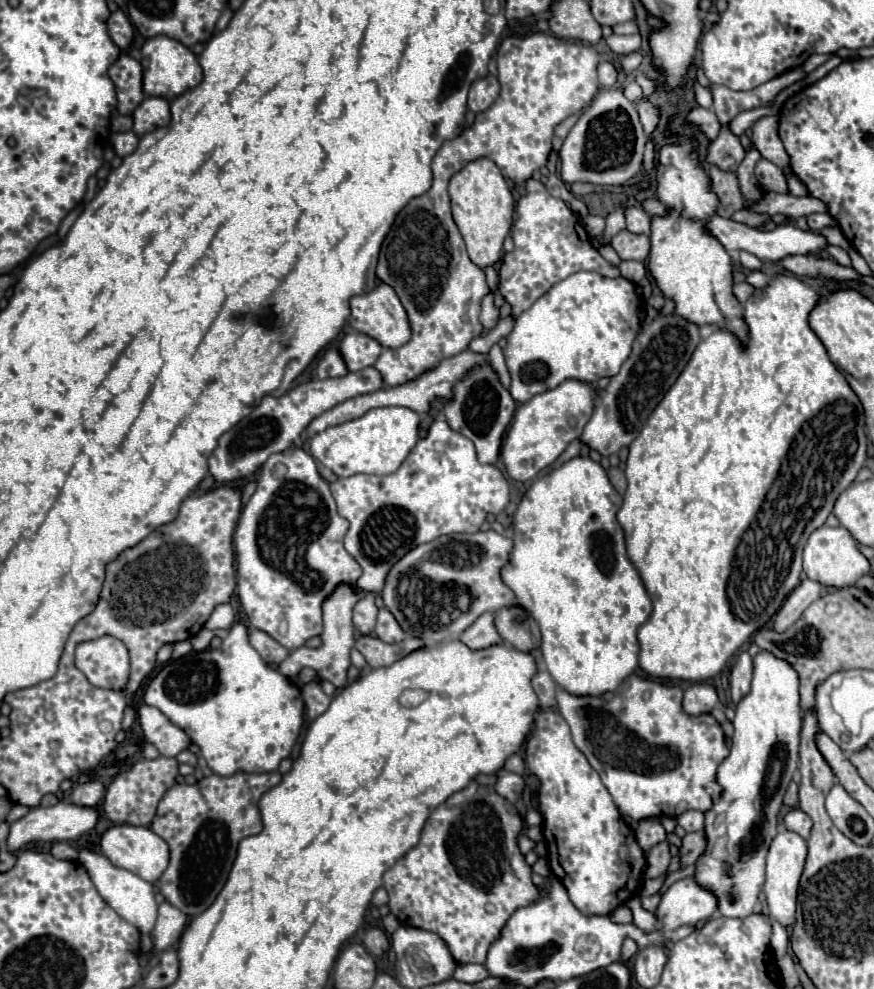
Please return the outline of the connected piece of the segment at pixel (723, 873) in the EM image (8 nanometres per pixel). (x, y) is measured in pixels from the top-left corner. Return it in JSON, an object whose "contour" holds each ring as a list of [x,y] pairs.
{"contour":[[[759,652],[753,660],[755,672],[753,672],[753,684],[751,692],[737,704],[735,710],[735,734],[731,744],[731,754],[719,764],[717,768],[717,786],[721,788],[719,794],[709,790],[713,796],[711,810],[705,812],[705,838],[707,848],[695,862],[695,882],[715,894],[717,908],[723,916],[733,918],[745,918],[753,914],[759,892],[765,882],[765,856],[767,850],[777,836],[777,820],[779,810],[783,806],[785,790],[793,778],[793,772],[797,770],[799,762],[799,730],[801,730],[801,708],[799,708],[799,682],[797,672],[789,666],[789,662],[773,658],[769,652]]]}

